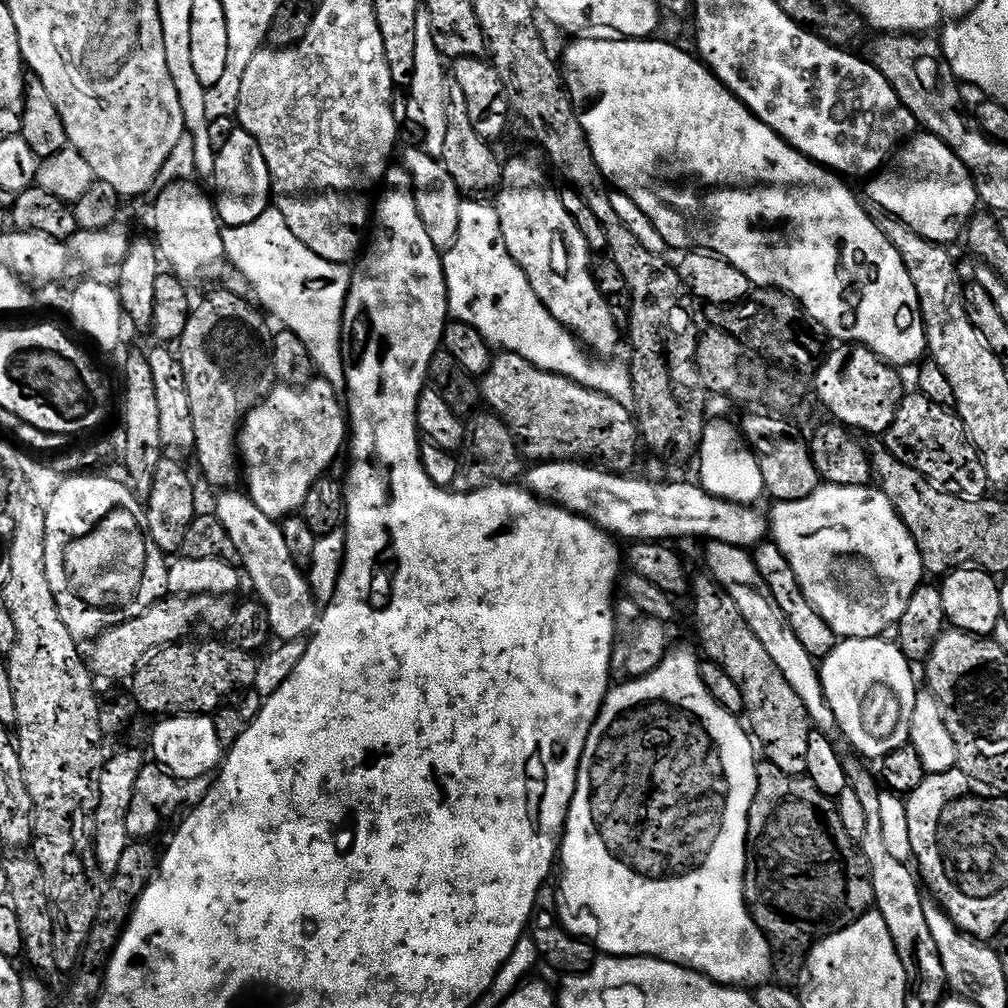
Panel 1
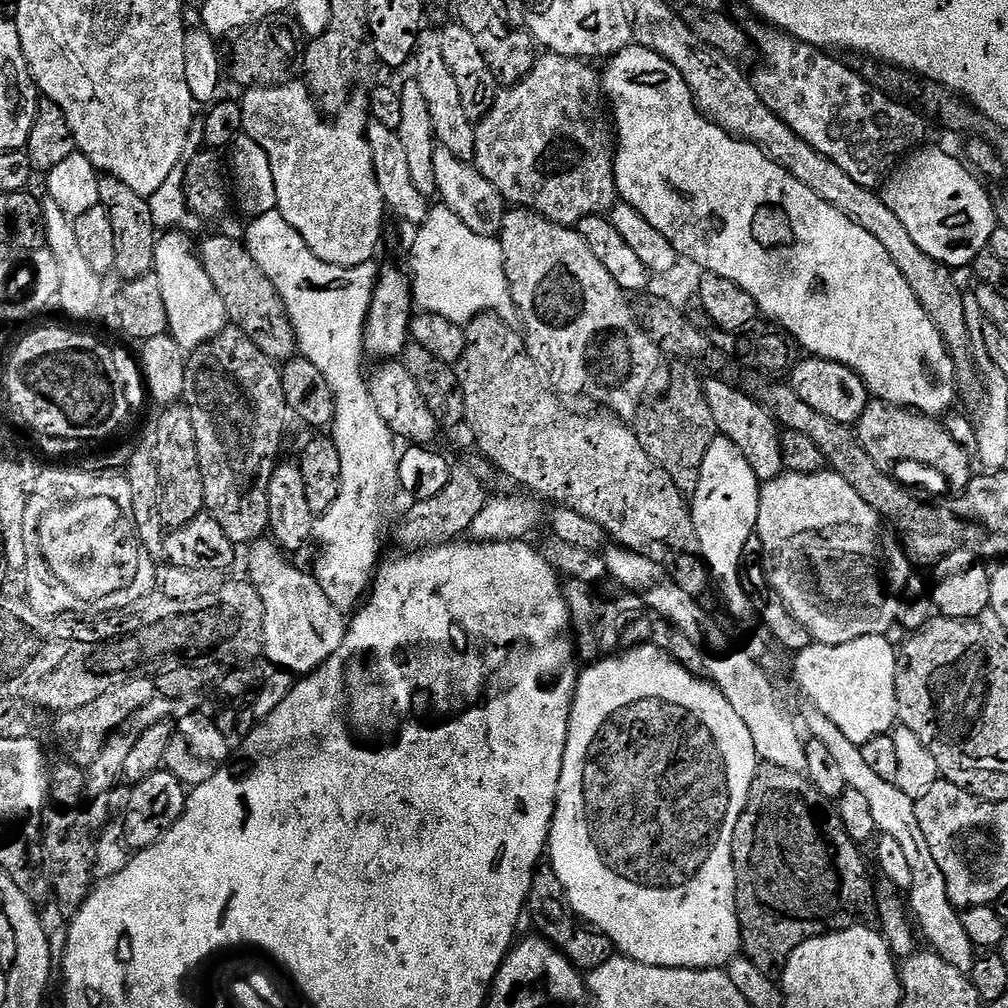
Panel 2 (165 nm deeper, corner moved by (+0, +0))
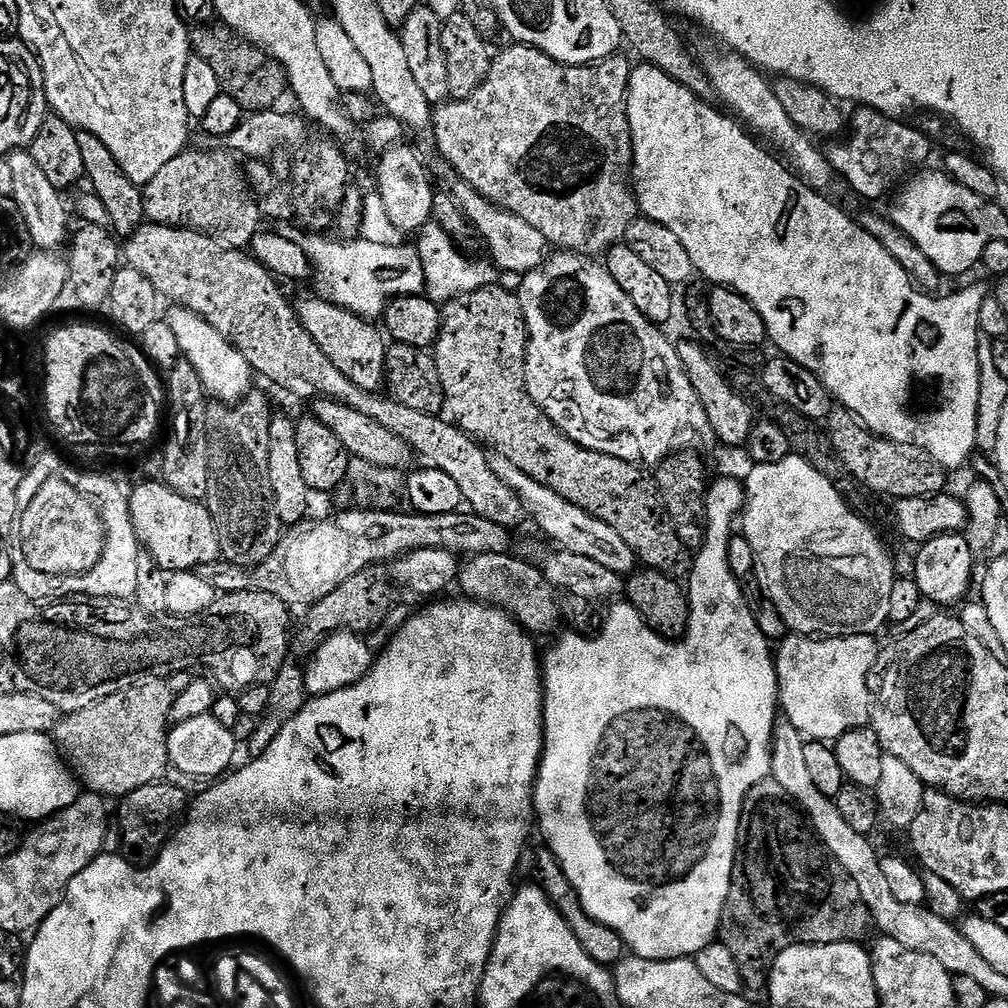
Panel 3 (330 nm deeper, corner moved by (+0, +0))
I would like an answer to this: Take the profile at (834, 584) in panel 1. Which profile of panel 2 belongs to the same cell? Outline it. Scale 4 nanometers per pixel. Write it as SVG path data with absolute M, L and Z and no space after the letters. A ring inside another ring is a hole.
M825 470L818 474L784 472L778 478L767 481L761 487L755 536L762 542L762 550L764 551L762 563L764 571L768 573L768 584L776 591L776 596L782 598L786 610L790 610L790 614L794 614L794 618L798 618L798 622L802 622L802 626L806 626L806 630L812 635L815 643L845 644L846 642L854 642L854 638L883 636L888 633L892 624L897 623L902 596L896 592L903 593L908 587L910 561L905 556L904 549L895 539L884 541L880 527L882 527L882 521L879 514L870 506L866 506L866 502L862 502L862 498L858 498L858 494L854 494L854 486L850 486L850 482L846 482L846 478L842 478L837 472L831 470Z

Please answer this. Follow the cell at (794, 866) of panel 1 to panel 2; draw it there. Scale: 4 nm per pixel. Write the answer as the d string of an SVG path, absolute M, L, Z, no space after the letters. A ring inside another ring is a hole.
M761 763L757 767L748 800L734 826L732 861L736 871L736 923L740 927L742 950L746 958L754 962L758 970L762 970L762 974L772 976L779 973L784 963L790 958L790 954L794 954L794 950L798 950L798 946L802 946L802 942L810 938L827 936L830 932L841 932L847 928L857 927L861 922L871 921L868 920L871 916L873 919L874 911L878 906L878 892L874 884L872 888L872 876L868 873L868 864L860 852L863 852L861 845L854 843L850 834L846 834L839 811L801 773L791 772L773 764Z

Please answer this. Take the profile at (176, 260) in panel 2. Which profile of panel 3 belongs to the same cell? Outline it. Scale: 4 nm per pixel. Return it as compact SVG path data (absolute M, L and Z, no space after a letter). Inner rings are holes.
M179 306L169 309L166 319L170 330L174 330L175 336L178 337L181 357L190 361L194 370L198 370L204 383L204 391L220 402L235 402L247 396L253 387L254 373L246 358L242 358L237 348L226 338L222 338L222 334L218 334L218 330L214 330L214 326L210 326L210 322L206 322L198 314Z

